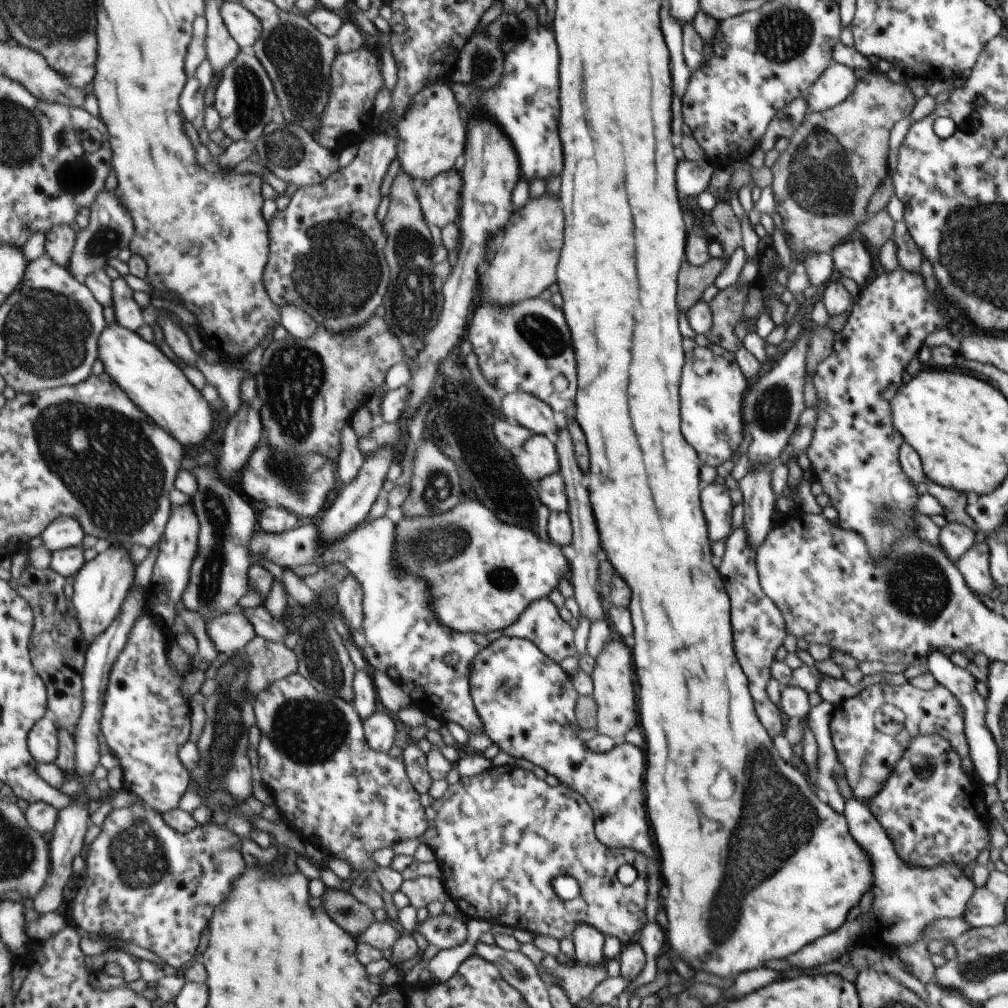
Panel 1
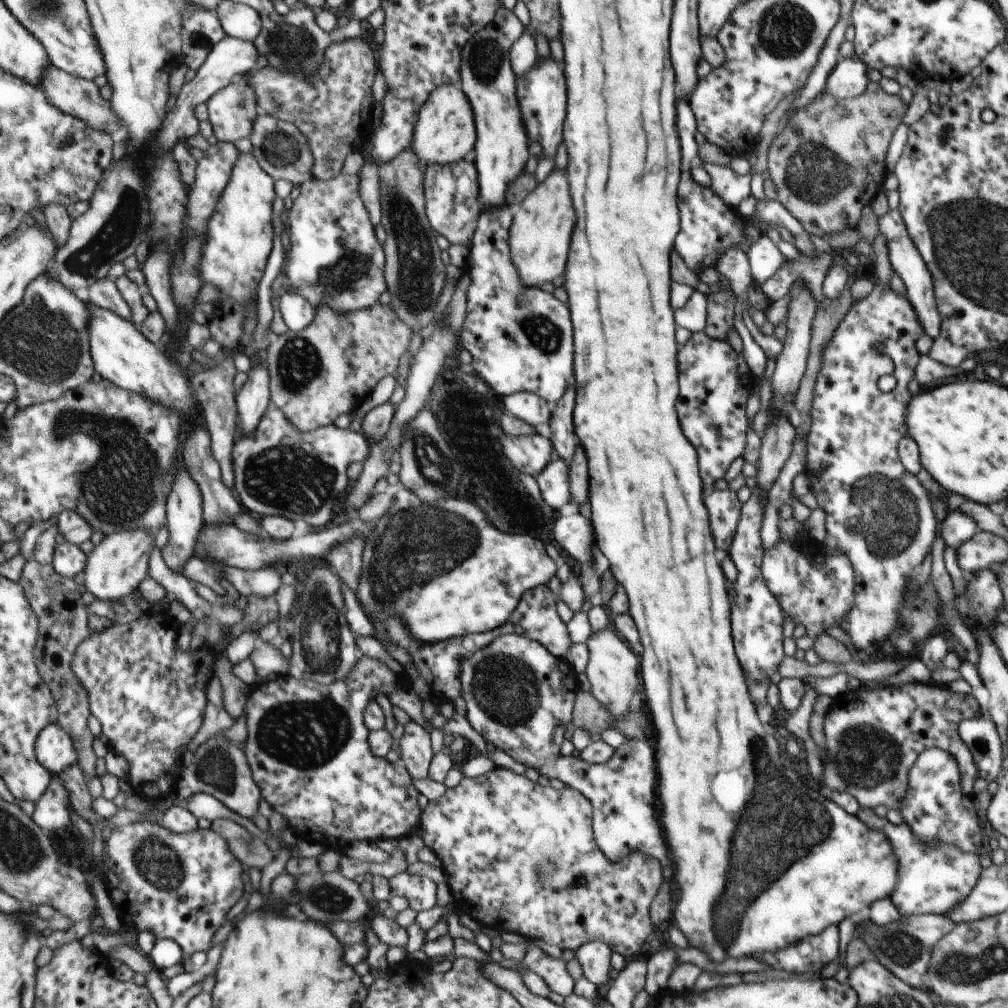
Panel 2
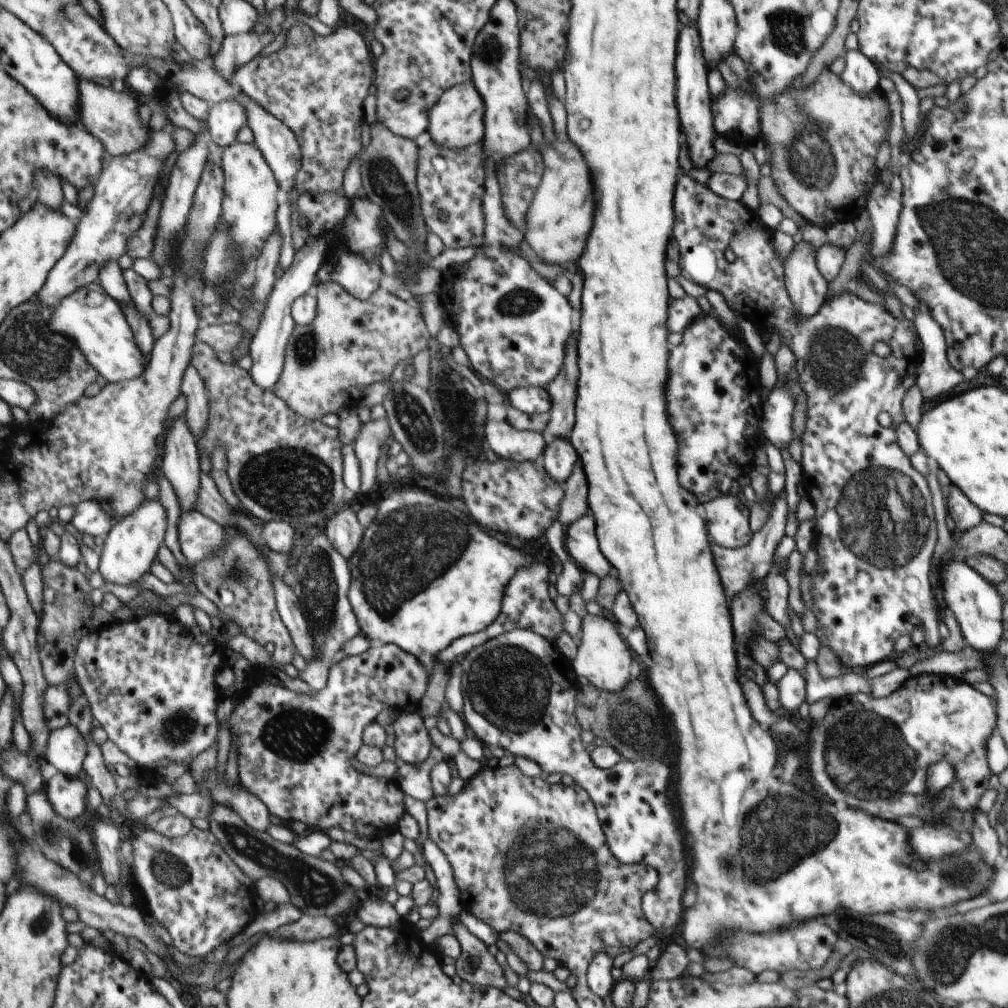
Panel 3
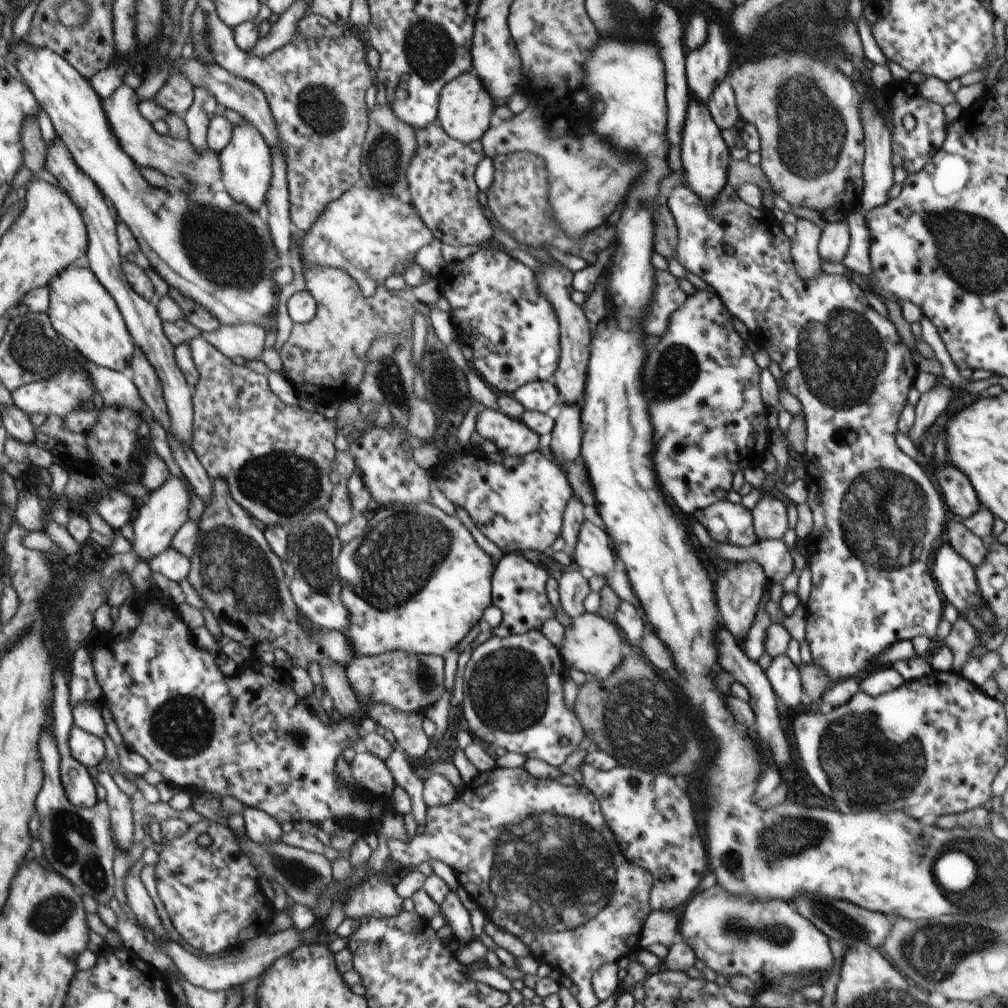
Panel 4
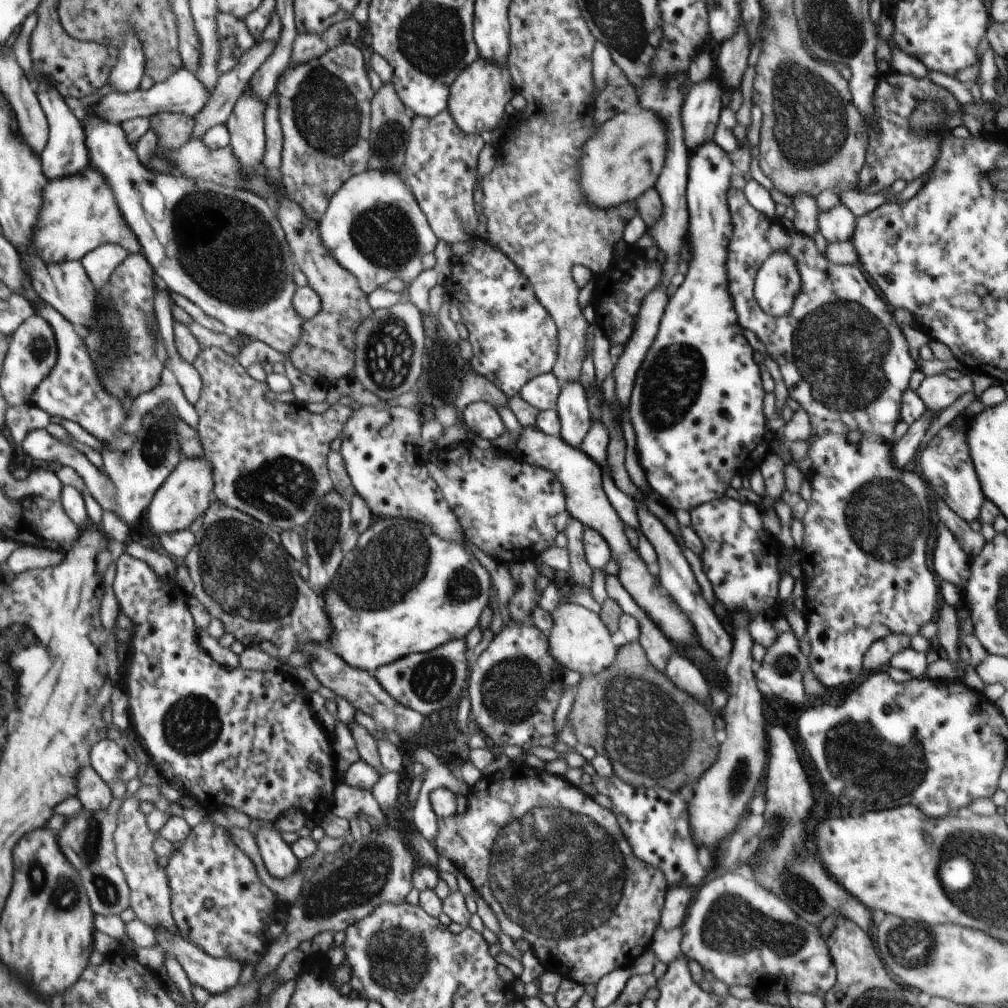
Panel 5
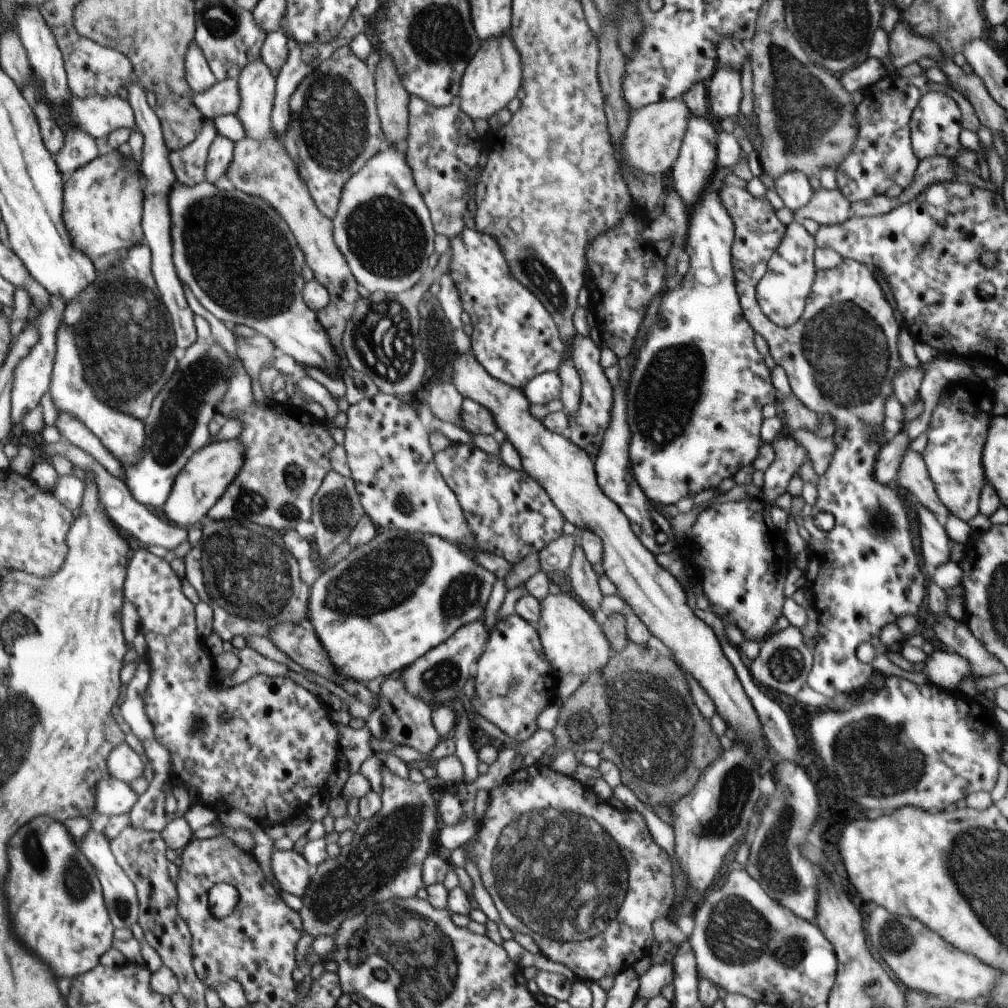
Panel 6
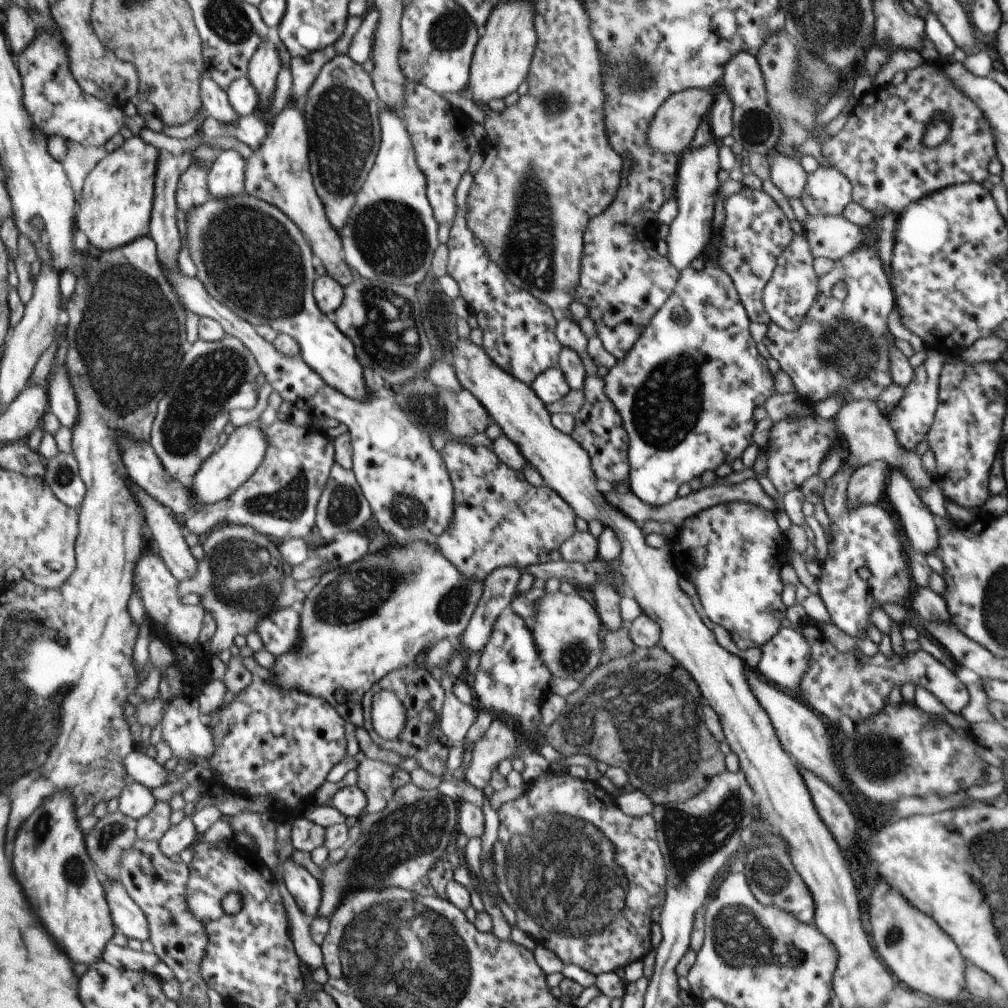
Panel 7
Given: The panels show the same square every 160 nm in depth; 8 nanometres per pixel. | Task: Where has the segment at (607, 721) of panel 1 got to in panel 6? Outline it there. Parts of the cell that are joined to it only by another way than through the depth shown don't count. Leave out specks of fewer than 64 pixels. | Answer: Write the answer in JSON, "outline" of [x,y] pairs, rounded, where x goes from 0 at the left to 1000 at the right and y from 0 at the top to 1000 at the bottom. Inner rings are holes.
{"outline":[[[564,589],[544,590],[536,596],[536,614],[533,621],[541,654],[557,671],[569,669],[577,674],[598,664],[604,657],[604,640],[596,629],[588,611]]]}

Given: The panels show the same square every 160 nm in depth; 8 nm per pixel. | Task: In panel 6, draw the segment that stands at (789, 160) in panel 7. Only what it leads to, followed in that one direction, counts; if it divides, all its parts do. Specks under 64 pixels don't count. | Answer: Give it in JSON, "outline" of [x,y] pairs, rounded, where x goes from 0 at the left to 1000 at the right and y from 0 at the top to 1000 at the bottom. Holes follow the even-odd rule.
{"outline":[[[793,170],[777,172],[775,176],[771,176],[767,188],[775,196],[778,206],[784,209],[799,204],[807,190],[801,176]]]}

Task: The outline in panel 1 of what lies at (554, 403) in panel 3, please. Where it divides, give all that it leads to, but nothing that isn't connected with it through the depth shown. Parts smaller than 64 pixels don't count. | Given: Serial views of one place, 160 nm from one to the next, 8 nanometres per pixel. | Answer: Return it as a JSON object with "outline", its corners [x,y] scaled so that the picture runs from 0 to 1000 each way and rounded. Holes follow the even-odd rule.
{"outline":[[[555,413],[555,429],[553,437],[551,437],[551,446],[554,447],[555,466],[560,480],[560,488],[563,506],[562,510],[564,514],[567,532],[565,548],[567,549],[566,569],[563,570],[563,575],[568,584],[568,595],[570,595],[574,603],[574,611],[580,612],[585,619],[590,615],[598,615],[598,603],[595,591],[592,587],[593,569],[592,569],[592,548],[594,548],[594,538],[592,538],[592,526],[590,526],[590,518],[588,518],[588,510],[586,510],[586,500],[584,500],[584,492],[582,492],[582,472],[576,470],[576,466],[570,460],[569,442],[566,442],[564,437],[564,428],[561,425],[561,418]]]}

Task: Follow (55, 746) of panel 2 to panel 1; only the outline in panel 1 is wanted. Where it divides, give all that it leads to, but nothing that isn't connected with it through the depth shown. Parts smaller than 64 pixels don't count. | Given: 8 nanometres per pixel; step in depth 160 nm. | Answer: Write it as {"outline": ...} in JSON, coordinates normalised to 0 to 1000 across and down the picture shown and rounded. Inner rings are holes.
{"outline":[[[52,710],[44,711],[31,724],[28,740],[36,755],[44,758],[56,757],[59,751],[59,723]]]}

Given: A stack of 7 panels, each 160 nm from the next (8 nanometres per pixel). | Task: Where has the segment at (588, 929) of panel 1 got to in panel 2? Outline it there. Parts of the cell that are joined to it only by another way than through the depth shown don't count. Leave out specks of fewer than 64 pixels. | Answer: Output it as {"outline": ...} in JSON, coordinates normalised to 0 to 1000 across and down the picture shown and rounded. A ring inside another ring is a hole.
{"outline":[[[596,932],[581,935],[569,944],[577,968],[590,976],[590,980],[604,972],[604,946],[606,946],[604,938]]]}

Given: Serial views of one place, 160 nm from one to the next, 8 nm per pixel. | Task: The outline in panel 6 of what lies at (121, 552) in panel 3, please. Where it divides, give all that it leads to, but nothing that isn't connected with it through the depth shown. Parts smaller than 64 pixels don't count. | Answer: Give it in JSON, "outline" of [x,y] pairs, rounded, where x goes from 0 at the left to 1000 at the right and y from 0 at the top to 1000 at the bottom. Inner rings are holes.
{"outline":[[[237,436],[226,438],[210,438],[197,448],[194,448],[189,456],[183,462],[174,479],[172,488],[157,509],[164,517],[177,523],[187,524],[199,520],[206,512],[213,499],[224,490],[229,479],[235,474],[244,456],[244,444]]]}

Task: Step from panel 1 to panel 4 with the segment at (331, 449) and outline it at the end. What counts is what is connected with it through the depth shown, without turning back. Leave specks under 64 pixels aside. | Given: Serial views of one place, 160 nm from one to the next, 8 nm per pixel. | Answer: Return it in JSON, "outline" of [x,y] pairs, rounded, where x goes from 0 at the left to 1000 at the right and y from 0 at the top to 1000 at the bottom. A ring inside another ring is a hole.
{"outline":[[[301,264],[301,273],[303,286],[315,300],[315,309],[309,319],[294,320],[289,327],[279,347],[281,370],[292,381],[298,394],[314,401],[331,399],[339,401],[354,389],[354,383],[360,377],[364,360],[367,358],[367,347],[376,334],[402,332],[408,337],[408,314],[416,304],[412,300],[408,301],[396,295],[390,289],[385,289],[379,283],[371,295],[364,296],[357,281],[343,268],[334,265]]]}

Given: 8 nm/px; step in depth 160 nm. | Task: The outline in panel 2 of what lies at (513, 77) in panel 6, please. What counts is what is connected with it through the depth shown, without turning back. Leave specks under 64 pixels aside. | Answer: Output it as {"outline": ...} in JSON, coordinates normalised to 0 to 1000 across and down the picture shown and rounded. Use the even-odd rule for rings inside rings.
{"outline":[[[449,82],[437,84],[432,88],[415,112],[412,121],[407,148],[421,168],[428,163],[447,163],[449,159],[457,159],[467,149],[471,141],[470,114],[462,94]]]}

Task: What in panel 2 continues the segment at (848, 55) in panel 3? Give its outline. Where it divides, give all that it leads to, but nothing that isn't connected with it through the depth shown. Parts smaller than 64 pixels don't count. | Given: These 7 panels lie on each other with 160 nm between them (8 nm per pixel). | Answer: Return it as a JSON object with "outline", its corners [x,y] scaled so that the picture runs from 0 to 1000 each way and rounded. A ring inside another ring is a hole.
{"outline":[[[848,55],[832,58],[818,80],[816,91],[828,97],[844,97],[853,94],[862,81],[861,66]]]}

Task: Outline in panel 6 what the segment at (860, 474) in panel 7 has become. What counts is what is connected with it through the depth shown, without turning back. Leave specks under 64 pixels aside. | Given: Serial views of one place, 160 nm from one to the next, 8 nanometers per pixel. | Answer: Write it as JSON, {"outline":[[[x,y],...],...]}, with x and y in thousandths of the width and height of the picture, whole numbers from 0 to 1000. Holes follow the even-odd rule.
{"outline":[[[894,427],[871,445],[867,473],[872,480],[876,482],[888,480],[891,460],[900,442],[902,442],[901,435],[898,428]]]}

